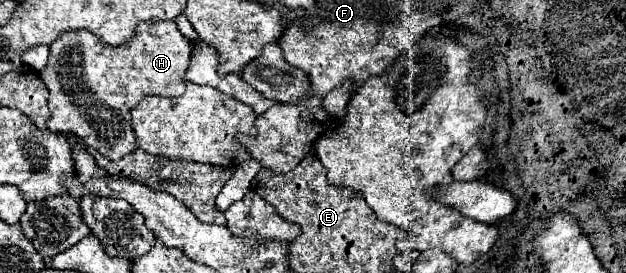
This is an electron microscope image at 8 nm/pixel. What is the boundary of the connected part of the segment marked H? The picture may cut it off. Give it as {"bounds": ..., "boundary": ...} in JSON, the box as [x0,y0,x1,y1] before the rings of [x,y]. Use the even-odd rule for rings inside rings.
{"bounds":[41,22,191,160],"boundary":[[[175,22],[141,24],[135,40],[111,48],[91,32],[67,32],[51,44],[49,64],[41,80],[49,88],[49,130],[77,134],[107,160],[121,160],[137,150],[131,110],[151,94],[181,96],[185,70],[191,56],[191,42],[179,32]]]}

